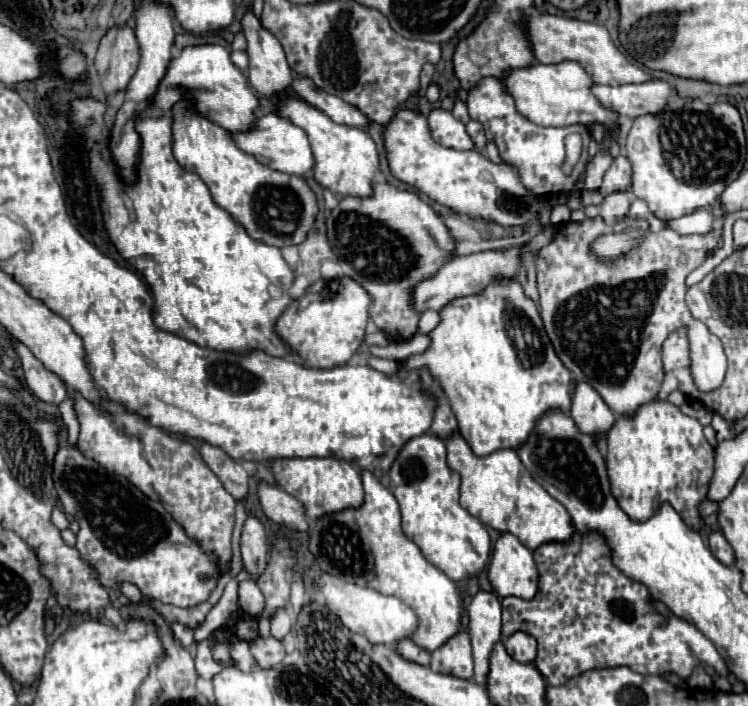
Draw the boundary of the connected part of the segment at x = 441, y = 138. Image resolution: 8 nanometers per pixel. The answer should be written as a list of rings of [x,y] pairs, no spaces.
[[[432,109],[428,115],[428,123],[430,123],[432,137],[444,147],[450,147],[456,151],[468,151],[476,147],[470,135],[466,133],[464,123],[460,123],[450,111]]]

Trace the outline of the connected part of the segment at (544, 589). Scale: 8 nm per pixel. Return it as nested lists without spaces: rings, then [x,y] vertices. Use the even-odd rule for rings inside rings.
[[[598,531],[574,533],[566,543],[548,543],[534,551],[534,559],[540,573],[540,591],[532,601],[518,597],[506,597],[502,603],[512,603],[506,613],[506,625],[514,631],[526,631],[538,641],[536,667],[546,677],[550,685],[564,685],[568,679],[590,671],[606,667],[630,667],[642,675],[664,675],[676,673],[688,679],[694,667],[704,667],[708,675],[728,675],[724,659],[718,655],[710,639],[706,639],[694,625],[678,619],[664,603],[652,599],[648,589],[624,575],[612,559],[612,549]]]

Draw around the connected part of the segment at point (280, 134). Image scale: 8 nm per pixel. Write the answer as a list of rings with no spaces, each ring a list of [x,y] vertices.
[[[276,113],[260,117],[250,133],[236,133],[234,139],[242,151],[254,155],[260,163],[264,163],[266,167],[272,167],[274,171],[282,171],[282,173],[290,173],[290,175],[306,175],[308,171],[314,169],[316,161],[312,157],[312,149],[310,149],[306,131]]]

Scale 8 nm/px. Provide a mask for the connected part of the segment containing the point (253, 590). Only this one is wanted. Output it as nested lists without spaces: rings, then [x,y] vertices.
[[[250,579],[242,581],[238,587],[238,609],[242,615],[260,615],[264,613],[264,595]]]

